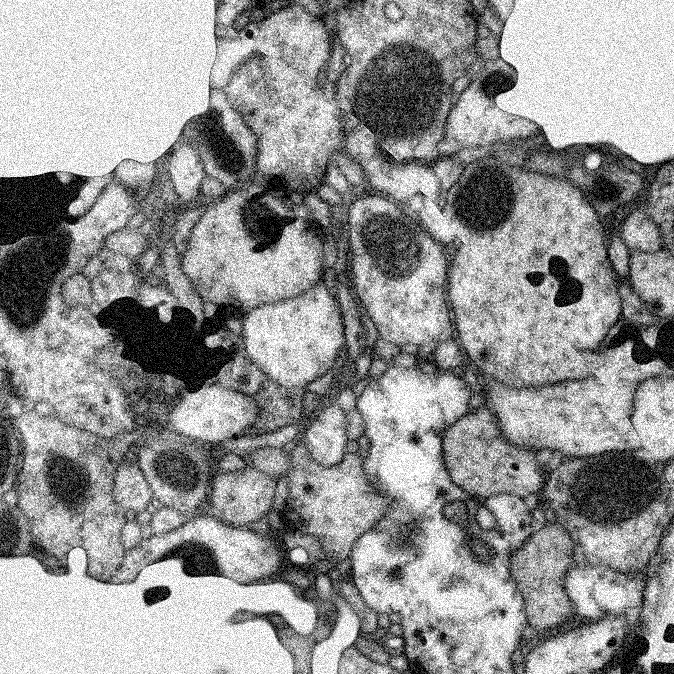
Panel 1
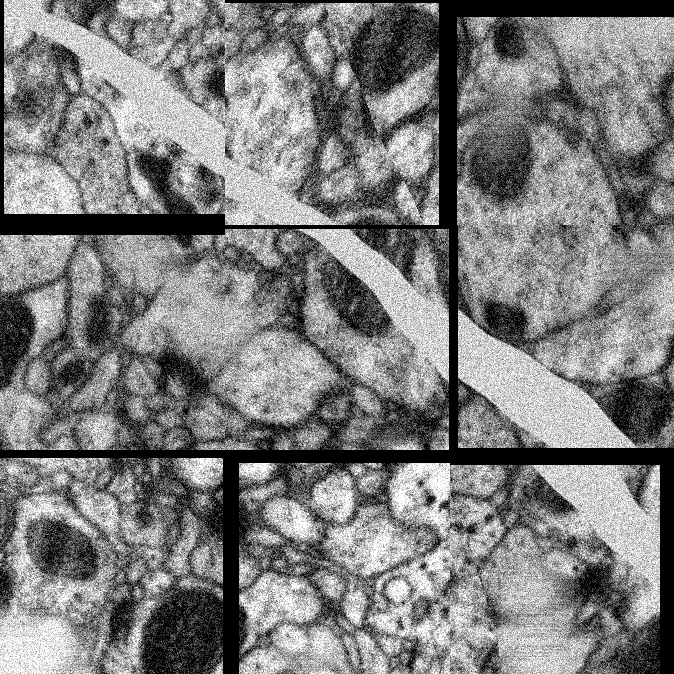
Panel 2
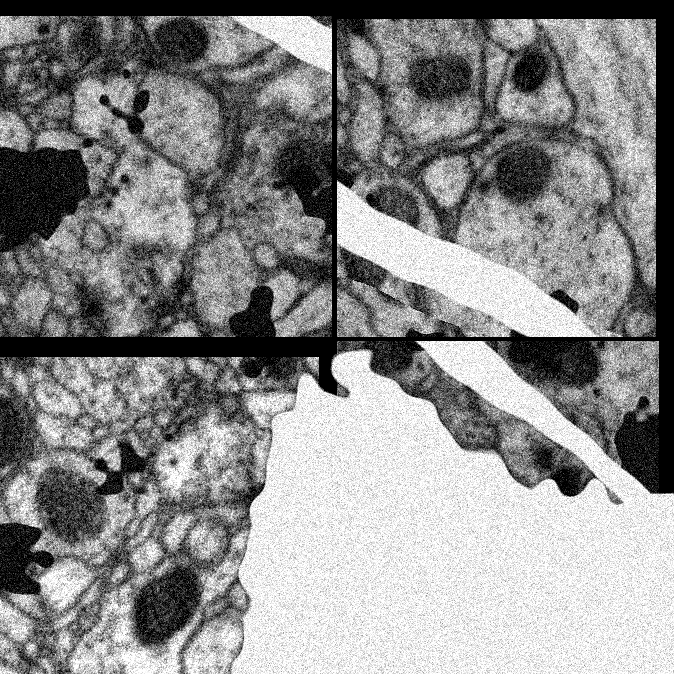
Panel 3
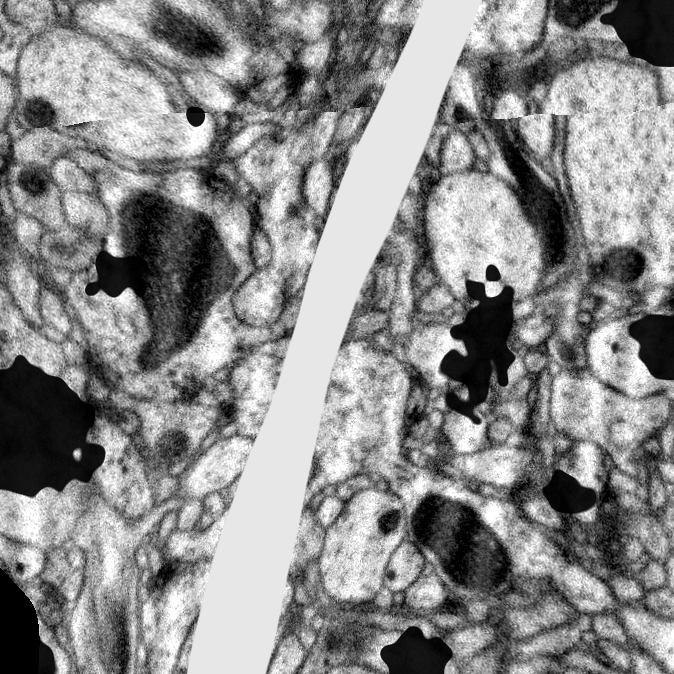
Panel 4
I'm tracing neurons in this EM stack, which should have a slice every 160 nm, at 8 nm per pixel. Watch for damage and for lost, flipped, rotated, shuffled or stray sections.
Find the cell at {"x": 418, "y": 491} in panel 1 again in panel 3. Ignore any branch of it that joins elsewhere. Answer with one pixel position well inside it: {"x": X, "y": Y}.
{"x": 148, "y": 212}

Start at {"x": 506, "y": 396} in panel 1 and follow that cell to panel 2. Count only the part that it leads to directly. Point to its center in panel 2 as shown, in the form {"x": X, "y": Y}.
{"x": 630, "y": 341}

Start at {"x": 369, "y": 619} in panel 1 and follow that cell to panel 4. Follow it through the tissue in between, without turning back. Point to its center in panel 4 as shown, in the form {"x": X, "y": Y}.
{"x": 429, "y": 593}

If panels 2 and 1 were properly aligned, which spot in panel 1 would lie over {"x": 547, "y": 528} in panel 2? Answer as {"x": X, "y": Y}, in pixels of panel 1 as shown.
{"x": 592, "y": 539}

